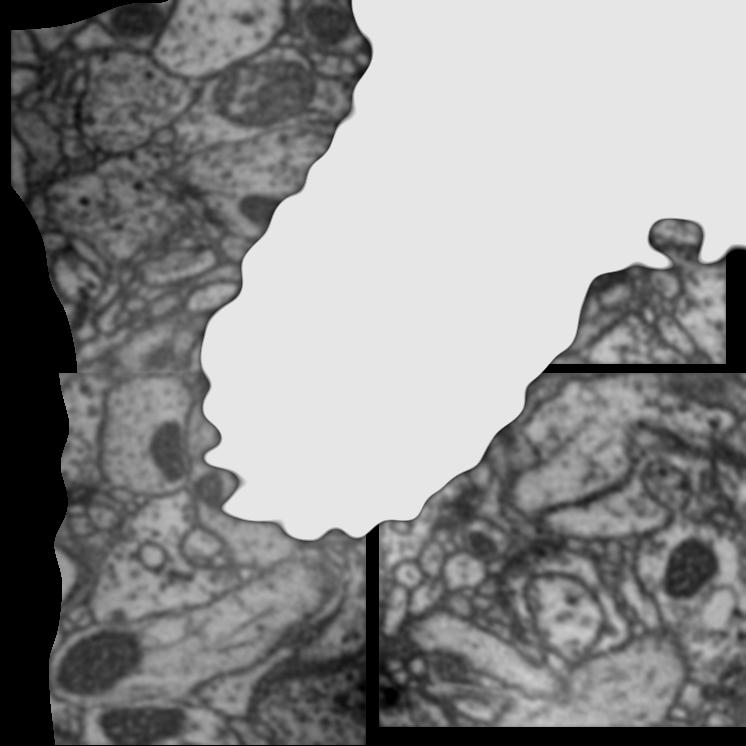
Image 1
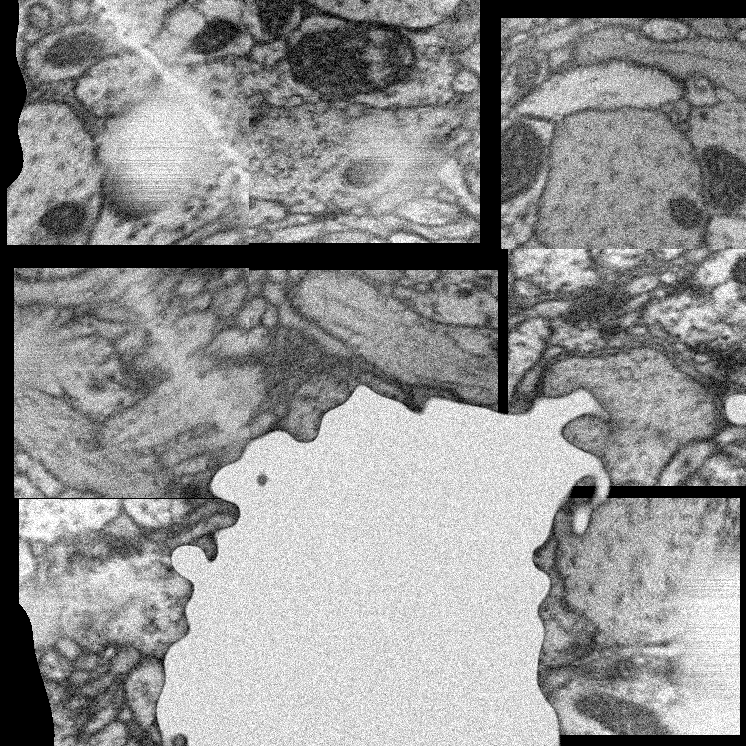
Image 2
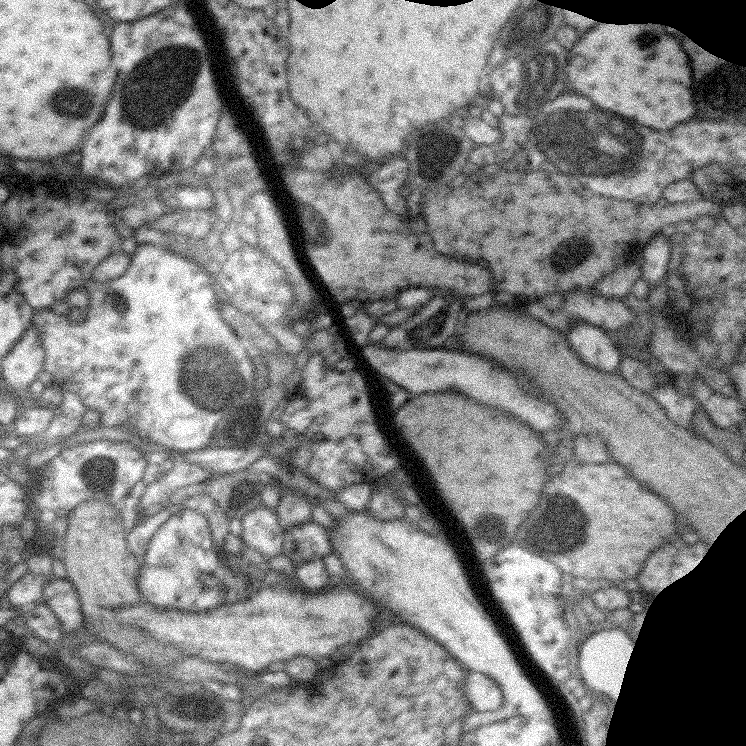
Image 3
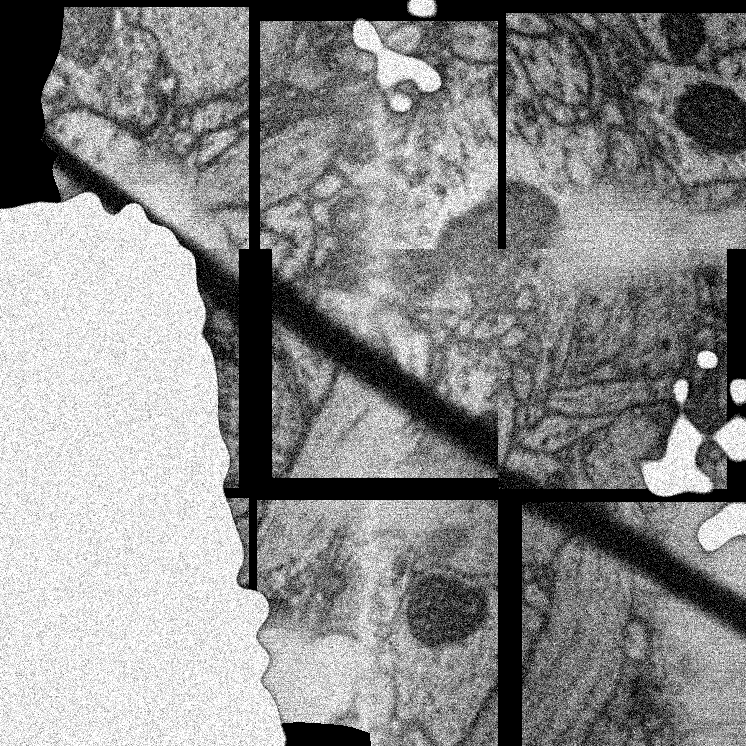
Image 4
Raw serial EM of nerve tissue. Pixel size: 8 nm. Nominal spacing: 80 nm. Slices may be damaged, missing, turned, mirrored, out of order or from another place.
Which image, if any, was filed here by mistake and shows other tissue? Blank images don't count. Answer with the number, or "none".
none

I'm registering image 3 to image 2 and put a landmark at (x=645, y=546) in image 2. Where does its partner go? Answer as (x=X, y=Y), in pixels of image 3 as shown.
(x=379, y=78)

